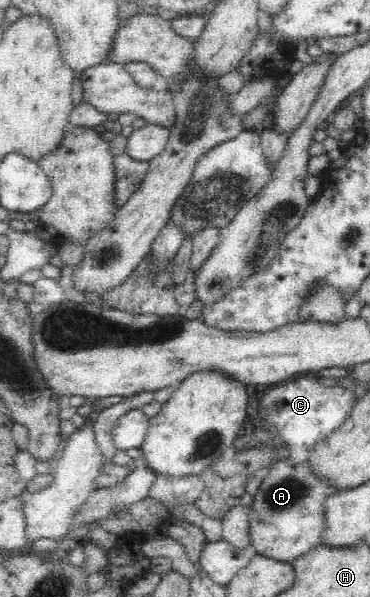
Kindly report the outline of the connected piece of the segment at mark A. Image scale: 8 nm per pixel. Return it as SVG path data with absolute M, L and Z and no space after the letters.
M290 457L276 463L253 495L249 511L250 551L274 560L291 562L321 543L325 531L324 503L329 482L314 474L305 460L294 463Z

